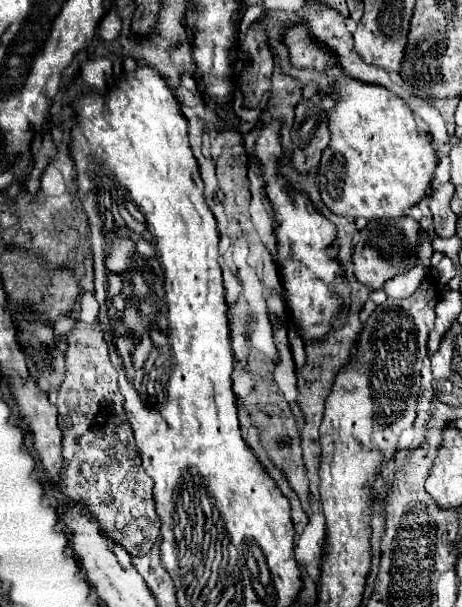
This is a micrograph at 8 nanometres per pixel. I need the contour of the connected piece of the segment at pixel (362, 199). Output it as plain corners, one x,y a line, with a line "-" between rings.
296,24
286,32
284,42
290,50
290,60
298,68
310,68
318,72
326,72
336,82
336,106
330,110
330,148
324,150
320,166
318,166
318,184
322,202
338,216
348,218
402,218
406,216
406,210
416,206
422,198
428,194
428,186
434,178
434,170
438,166
436,150
432,148
430,136
422,132
414,120
414,114
404,104
402,98
398,98
394,92
376,86
376,84
364,84
360,80
350,80
342,74
336,58
316,44
316,40
310,36
306,24

